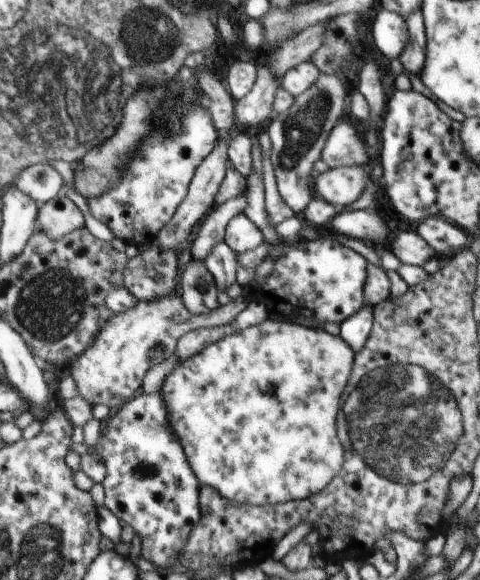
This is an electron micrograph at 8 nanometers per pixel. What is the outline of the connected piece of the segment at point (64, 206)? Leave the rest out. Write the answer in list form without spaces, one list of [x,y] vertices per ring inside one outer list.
[[[65,195],[41,205],[39,221],[42,230],[55,240],[61,240],[68,234],[86,227],[86,217],[82,209]]]

